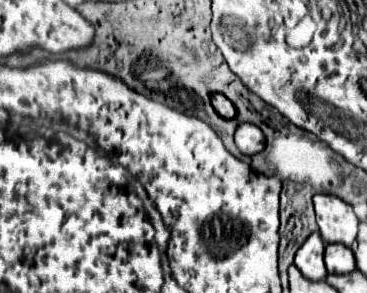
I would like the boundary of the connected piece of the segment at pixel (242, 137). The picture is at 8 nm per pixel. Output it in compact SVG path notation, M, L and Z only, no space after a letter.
M248 123L238 125L234 139L240 153L244 155L256 155L264 149L264 135L256 125L248 125Z

